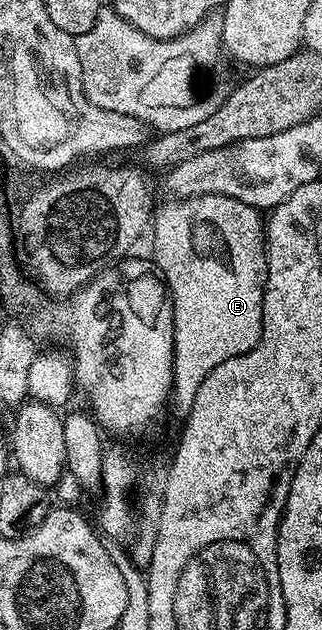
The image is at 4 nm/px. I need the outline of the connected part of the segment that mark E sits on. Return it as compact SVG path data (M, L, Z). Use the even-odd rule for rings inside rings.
M195 195L192 199L180 201L165 201L156 208L151 220L151 235L153 231L153 251L155 256L155 266L165 281L169 302L173 309L173 367L172 367L172 389L170 391L169 407L177 420L183 421L189 415L191 405L195 401L195 393L198 392L199 385L206 379L207 374L223 361L230 360L231 357L241 356L249 352L259 341L262 335L262 303L265 292L265 272L267 270L267 240L263 230L263 219L252 207L245 207L243 201L232 199L226 195Z

